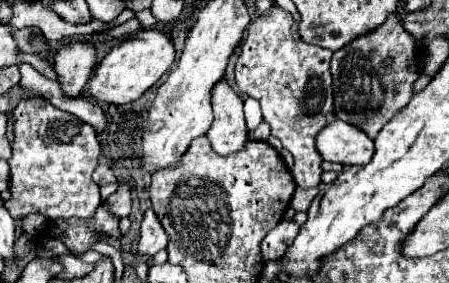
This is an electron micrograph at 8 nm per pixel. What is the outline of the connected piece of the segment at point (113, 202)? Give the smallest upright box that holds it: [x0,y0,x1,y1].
[104,184,132,218]

